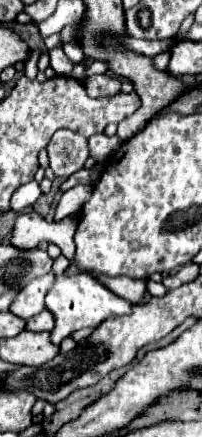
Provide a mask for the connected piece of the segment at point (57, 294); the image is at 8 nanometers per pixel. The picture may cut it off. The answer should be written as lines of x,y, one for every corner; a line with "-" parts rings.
62,254
54,261
52,271
56,275
56,281
54,281
52,289
48,289
46,301
44,301
44,307
54,315
54,321
56,321
54,329
50,332
51,341
56,346
61,344
64,337
68,337
70,333
74,333
78,329
98,327
110,315
128,315
130,307
132,307
126,299
114,295
104,285
100,285
92,275
78,273
76,277
66,277
64,271
68,266
69,262

